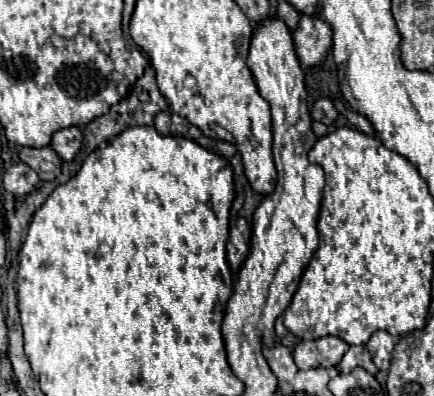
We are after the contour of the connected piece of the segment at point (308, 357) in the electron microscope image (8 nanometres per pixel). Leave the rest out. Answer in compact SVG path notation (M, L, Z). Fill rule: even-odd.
M338 336L302 340L294 348L294 362L300 370L332 368L342 360L346 350L348 350L348 344L344 340L340 340Z

